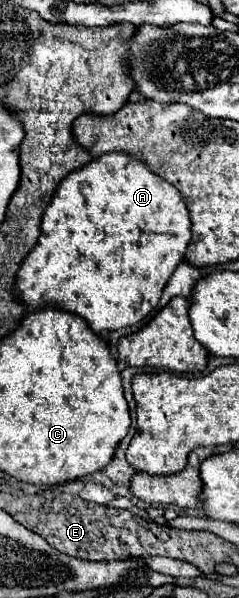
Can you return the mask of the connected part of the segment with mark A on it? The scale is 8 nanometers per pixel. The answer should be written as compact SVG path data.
M105 154L103 158L91 160L83 170L73 170L71 174L67 174L67 178L63 178L63 182L59 184L59 190L55 190L55 198L51 200L51 206L47 206L47 210L43 214L41 236L39 236L35 248L25 258L25 262L23 262L21 270L19 270L19 280L17 280L19 296L33 310L35 308L43 308L47 304L53 304L53 306L59 306L61 310L73 312L73 314L81 316L83 320L87 320L91 330L97 332L97 334L103 334L103 332L109 332L109 330L127 328L131 324L141 322L149 312L155 310L155 306L159 304L161 292L163 292L165 284L169 282L173 270L185 258L189 240L191 240L189 210L187 210L187 204L185 204L183 196L179 194L179 190L175 190L175 186L171 186L169 182L163 182L163 178L151 174L151 170L147 170L147 166L143 166L141 162L135 162L135 158L127 158L127 154Z

